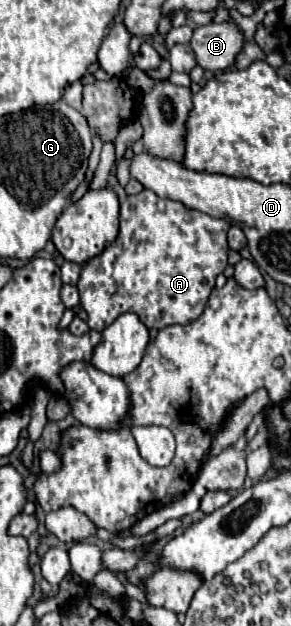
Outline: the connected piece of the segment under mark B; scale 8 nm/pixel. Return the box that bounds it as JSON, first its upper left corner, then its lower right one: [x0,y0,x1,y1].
[192,23,246,71]

